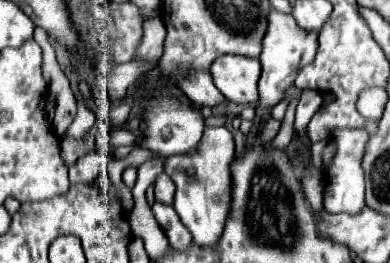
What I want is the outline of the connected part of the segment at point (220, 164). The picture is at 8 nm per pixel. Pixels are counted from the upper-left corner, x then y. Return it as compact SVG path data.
M206 126L202 140L194 152L184 156L166 156L164 170L176 184L174 194L174 210L178 212L182 224L194 236L198 246L214 246L218 244L226 218L230 214L230 188L232 188L232 172L230 164L234 162L234 138L226 126Z

